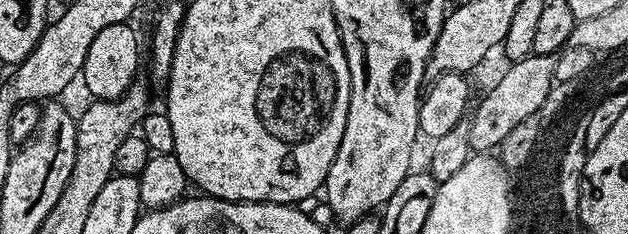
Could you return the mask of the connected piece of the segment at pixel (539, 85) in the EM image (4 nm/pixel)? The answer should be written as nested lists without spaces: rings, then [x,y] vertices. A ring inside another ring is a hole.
[[[535,53],[520,61],[510,62],[506,66],[508,69],[504,71],[503,78],[484,95],[479,106],[478,103],[474,106],[473,116],[469,121],[472,150],[498,150],[513,127],[524,122],[529,115],[540,112],[546,103],[546,96],[556,83],[555,60],[550,53]]]

